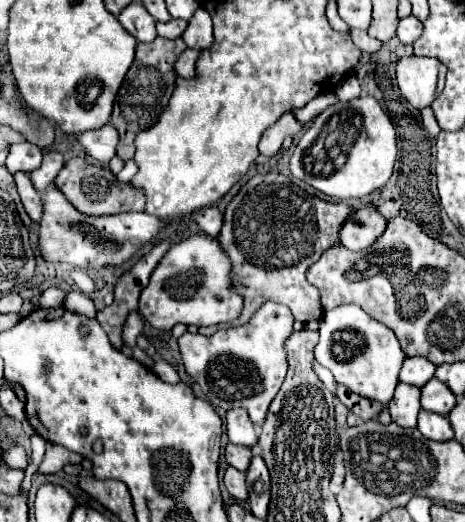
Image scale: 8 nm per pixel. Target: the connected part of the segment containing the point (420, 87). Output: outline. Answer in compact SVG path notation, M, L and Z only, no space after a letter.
M403 56L397 62L397 84L409 104L421 110L443 90L445 72L447 68L435 58Z

